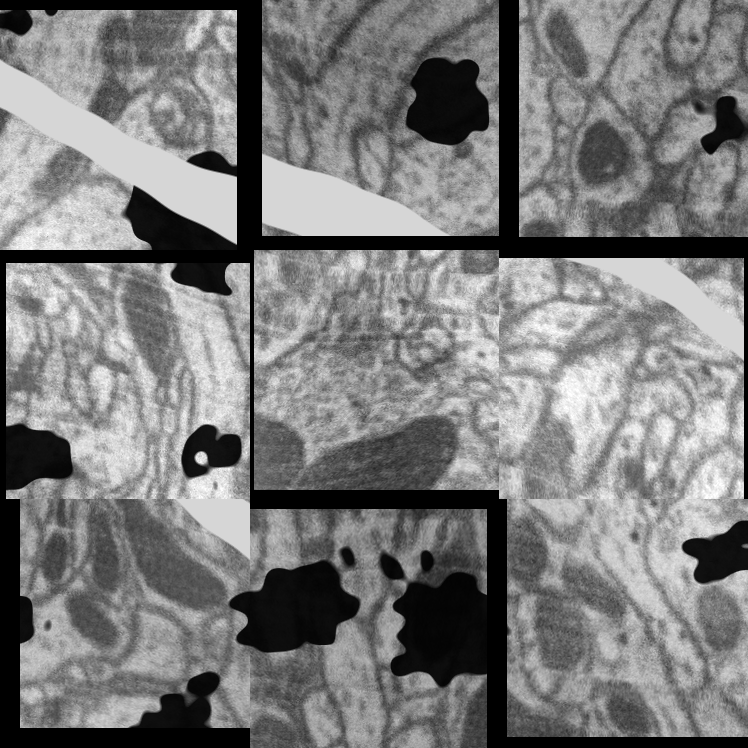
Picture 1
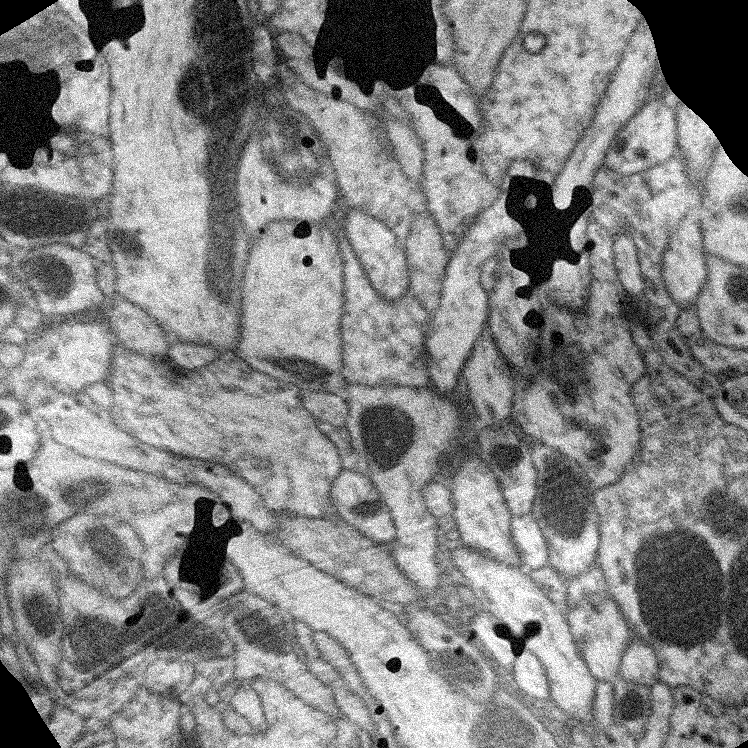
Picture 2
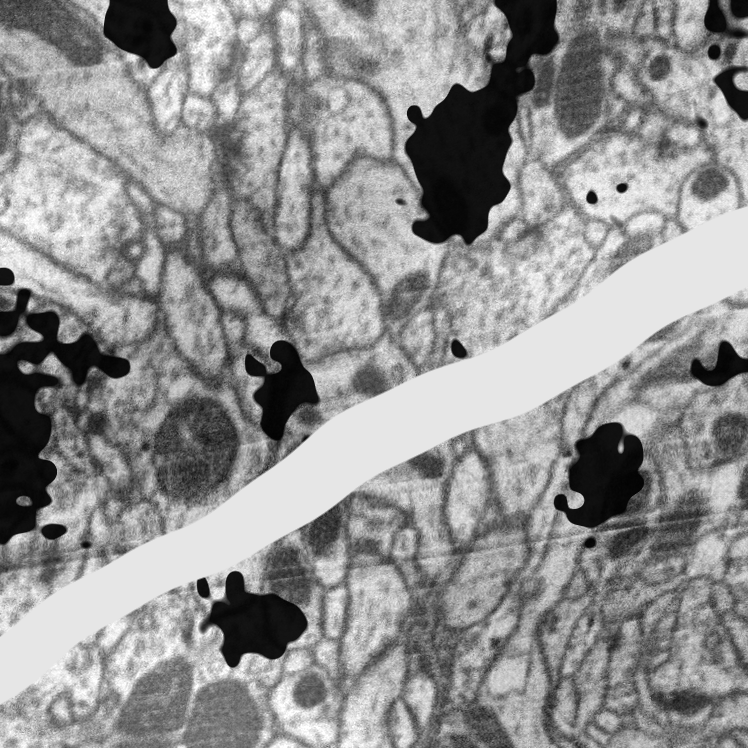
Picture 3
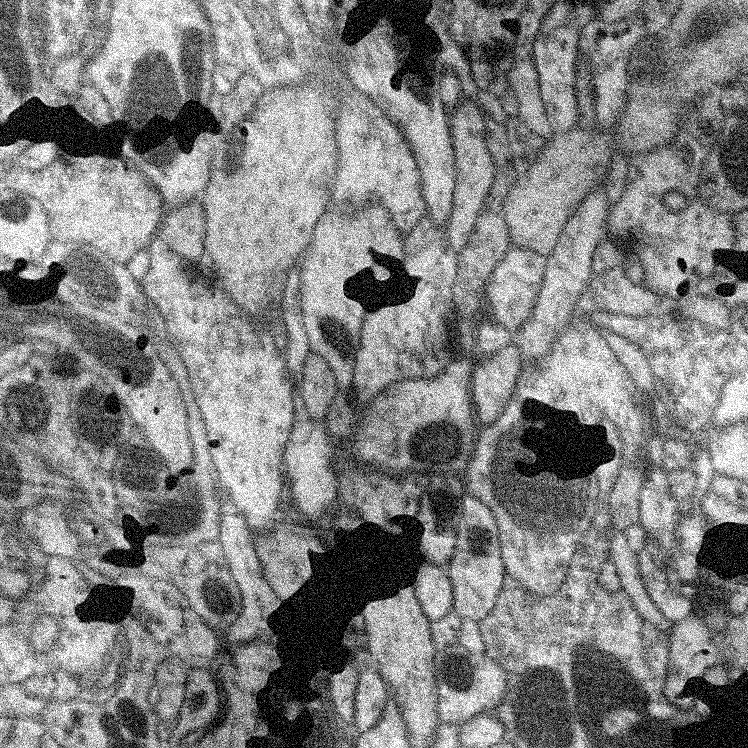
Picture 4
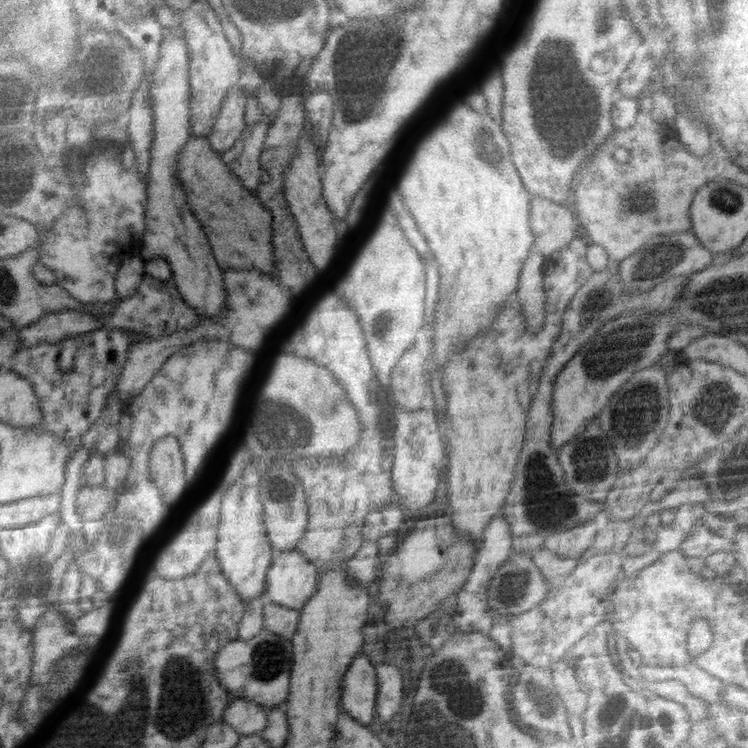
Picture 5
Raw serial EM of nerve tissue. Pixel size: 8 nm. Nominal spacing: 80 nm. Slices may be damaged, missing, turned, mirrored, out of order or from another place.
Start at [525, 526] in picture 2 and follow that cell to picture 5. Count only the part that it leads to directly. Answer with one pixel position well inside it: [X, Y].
[289, 580]

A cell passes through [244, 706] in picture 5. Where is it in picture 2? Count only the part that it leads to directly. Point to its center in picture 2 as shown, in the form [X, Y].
[641, 664]

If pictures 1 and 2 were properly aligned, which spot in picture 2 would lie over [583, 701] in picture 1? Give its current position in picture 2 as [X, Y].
[154, 578]

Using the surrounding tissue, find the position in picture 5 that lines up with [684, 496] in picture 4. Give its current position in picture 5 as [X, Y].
[90, 514]

